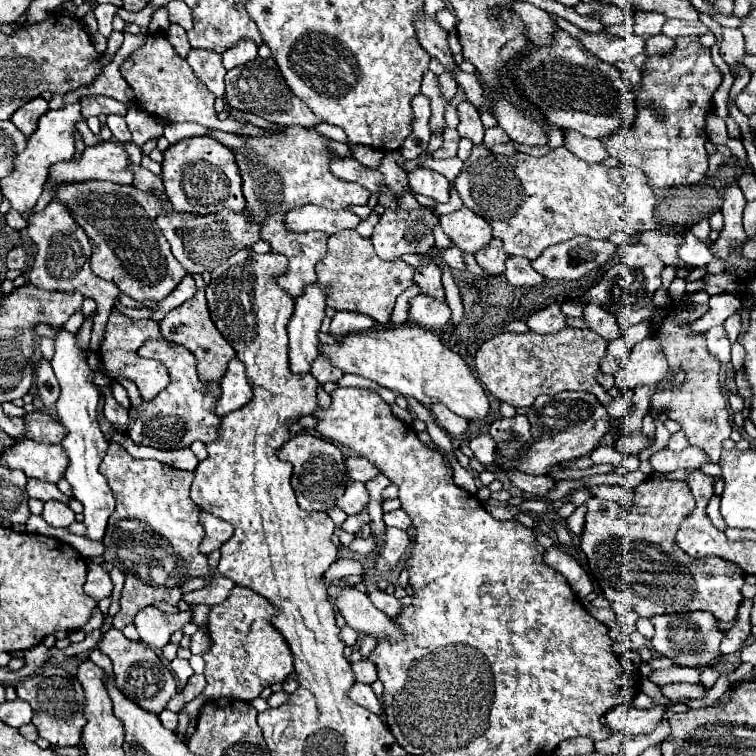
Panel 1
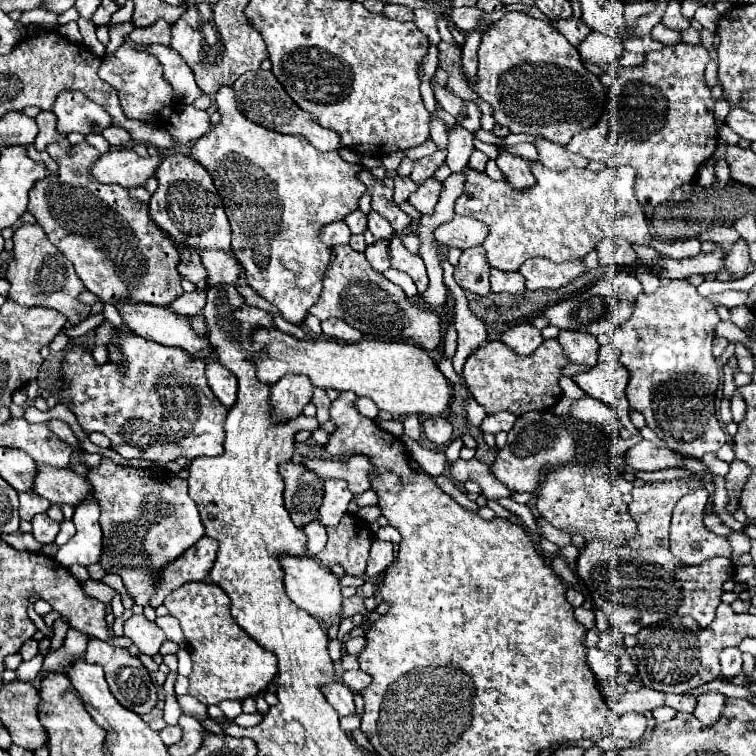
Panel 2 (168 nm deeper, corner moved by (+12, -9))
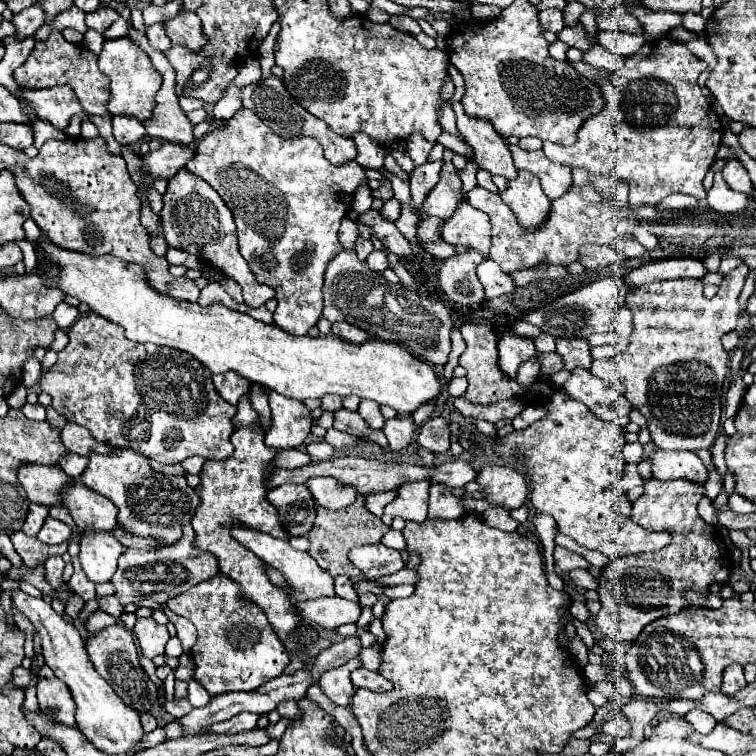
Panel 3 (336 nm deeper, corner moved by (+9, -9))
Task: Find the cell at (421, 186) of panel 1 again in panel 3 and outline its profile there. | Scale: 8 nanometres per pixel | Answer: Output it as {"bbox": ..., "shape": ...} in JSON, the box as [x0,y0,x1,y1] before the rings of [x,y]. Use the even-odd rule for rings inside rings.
{"bbox":[423,163,463,219],"shape":[[[445,163],[441,171],[441,181],[427,195],[423,203],[423,215],[437,215],[441,219],[449,219],[457,205],[463,201],[463,183],[459,179],[459,171],[453,163]]]}

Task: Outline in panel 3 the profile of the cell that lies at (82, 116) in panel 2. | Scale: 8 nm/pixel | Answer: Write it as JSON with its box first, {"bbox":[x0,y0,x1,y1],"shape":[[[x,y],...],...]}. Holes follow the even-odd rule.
{"bbox":[17,85,83,129],"shape":[[[69,85],[47,89],[21,89],[17,97],[31,103],[37,117],[49,121],[57,129],[65,129],[69,125],[69,119],[75,113],[83,111],[79,101],[75,101],[75,93],[69,89]]]}

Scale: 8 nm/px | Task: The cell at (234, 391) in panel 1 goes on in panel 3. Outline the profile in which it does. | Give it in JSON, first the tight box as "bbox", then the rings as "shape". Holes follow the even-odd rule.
{"bbox":[213,373,251,405],"shape":[[[225,373],[225,375],[213,375],[213,385],[219,391],[223,399],[227,399],[231,405],[237,405],[239,399],[249,393],[251,383],[245,377],[239,377],[237,373]]]}

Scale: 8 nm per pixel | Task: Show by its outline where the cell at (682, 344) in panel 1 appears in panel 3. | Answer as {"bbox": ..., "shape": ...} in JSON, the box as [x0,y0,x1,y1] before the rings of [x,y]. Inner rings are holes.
{"bbox":[591,267,749,449],"shape":[[[739,267],[727,275],[719,293],[713,299],[705,299],[701,281],[657,281],[631,289],[623,301],[633,313],[631,345],[619,351],[615,357],[605,361],[593,361],[591,373],[611,383],[621,383],[633,409],[641,411],[647,419],[651,439],[659,449],[711,449],[719,435],[719,413],[721,413],[721,387],[729,369],[729,355],[721,345],[721,337],[737,327],[741,309],[737,297],[745,283],[749,267]]]}

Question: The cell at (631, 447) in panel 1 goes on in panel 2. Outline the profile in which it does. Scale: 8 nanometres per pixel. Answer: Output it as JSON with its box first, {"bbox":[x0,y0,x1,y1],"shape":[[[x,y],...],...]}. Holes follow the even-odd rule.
{"bbox":[626,439,682,471],"shape":[[[642,439],[626,451],[626,463],[634,471],[656,471],[668,467],[680,467],[682,455],[670,451],[668,447],[656,447],[652,441]]]}

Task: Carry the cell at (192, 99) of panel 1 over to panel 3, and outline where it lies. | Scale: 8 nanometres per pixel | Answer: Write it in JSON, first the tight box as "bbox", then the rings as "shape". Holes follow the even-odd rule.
{"bbox":[99,37,163,121],"shape":[[[129,37],[103,43],[103,51],[99,53],[99,71],[111,79],[111,99],[107,103],[107,111],[111,115],[133,115],[139,121],[151,117],[151,109],[155,107],[155,93],[163,83],[163,77],[153,67],[151,59]]]}

